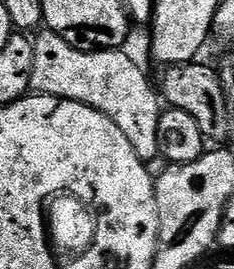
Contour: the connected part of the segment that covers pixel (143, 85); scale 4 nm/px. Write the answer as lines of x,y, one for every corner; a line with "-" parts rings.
48,30
36,33
33,49
35,66
31,66
31,89
36,95
74,100
99,110
111,118
123,134
127,134
127,142
131,142
139,159
146,162
158,159
159,118
163,100
155,84
149,81
148,74
128,56
128,51
77,48

